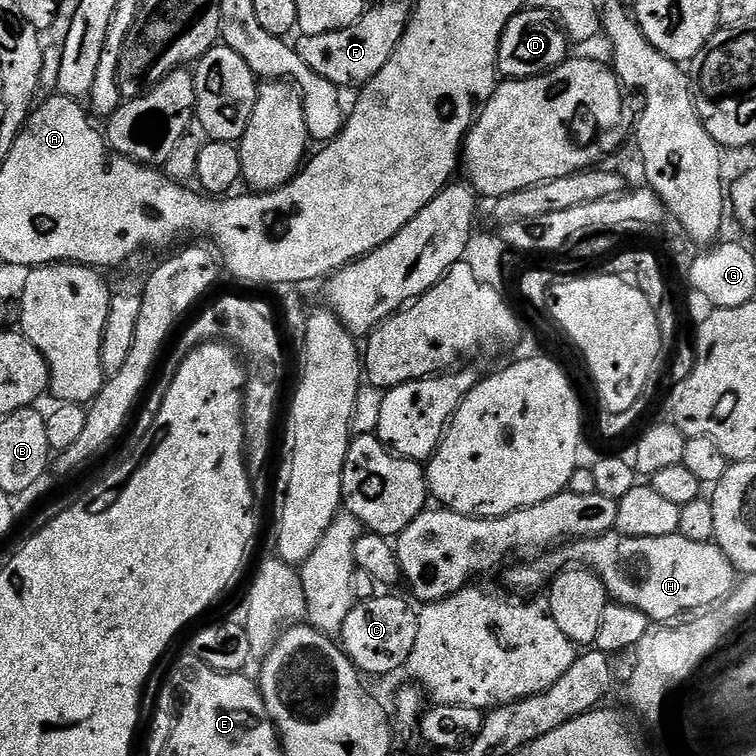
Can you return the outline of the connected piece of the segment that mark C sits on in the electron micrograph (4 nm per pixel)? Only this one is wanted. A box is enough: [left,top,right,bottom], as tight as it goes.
[338,596,419,677]

